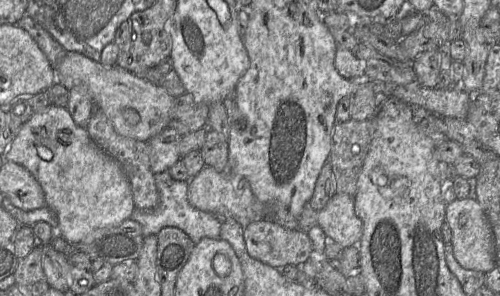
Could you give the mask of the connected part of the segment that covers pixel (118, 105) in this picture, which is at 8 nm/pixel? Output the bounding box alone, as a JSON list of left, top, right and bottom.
[54,52,175,142]

